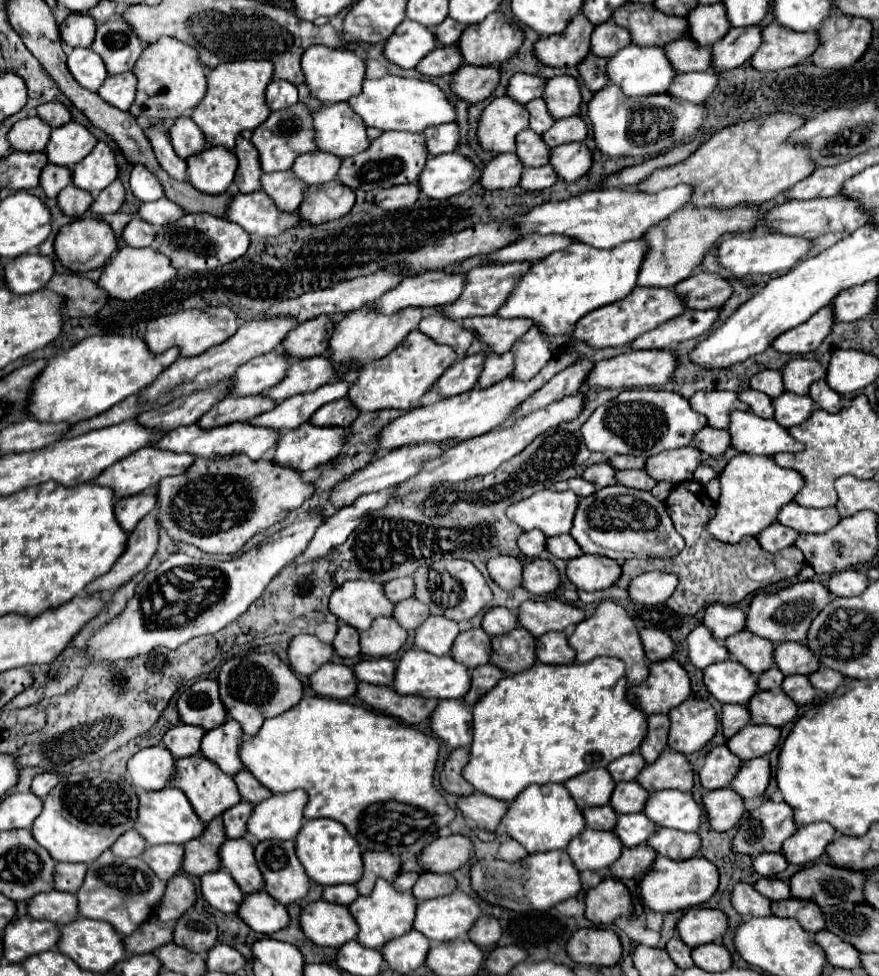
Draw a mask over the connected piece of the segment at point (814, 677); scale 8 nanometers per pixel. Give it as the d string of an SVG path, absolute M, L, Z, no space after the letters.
M819 665L819 669L809 675L809 681L817 691L833 693L843 683L843 675L841 673L833 673L833 669L825 669L823 665Z

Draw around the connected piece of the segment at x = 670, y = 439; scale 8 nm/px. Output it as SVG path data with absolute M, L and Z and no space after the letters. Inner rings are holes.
M625 389L613 401L597 407L583 423L581 433L591 451L605 455L639 455L651 457L667 449L691 445L693 435L707 425L707 419L693 411L689 401L665 389Z

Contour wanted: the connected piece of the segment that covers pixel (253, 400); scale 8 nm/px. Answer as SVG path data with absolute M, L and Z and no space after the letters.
M247 395L247 397L225 397L225 401L217 403L205 417L201 417L201 427L217 427L233 421L251 421L257 415L273 409L277 403L269 397Z

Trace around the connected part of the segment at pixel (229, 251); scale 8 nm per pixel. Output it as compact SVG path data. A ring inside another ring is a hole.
M209 213L197 215L183 215L179 221L161 225L155 229L153 249L167 255L171 259L173 269L187 269L187 271L211 271L219 265L231 263L245 255L249 247L249 235L239 225L225 221L223 217L213 217Z

